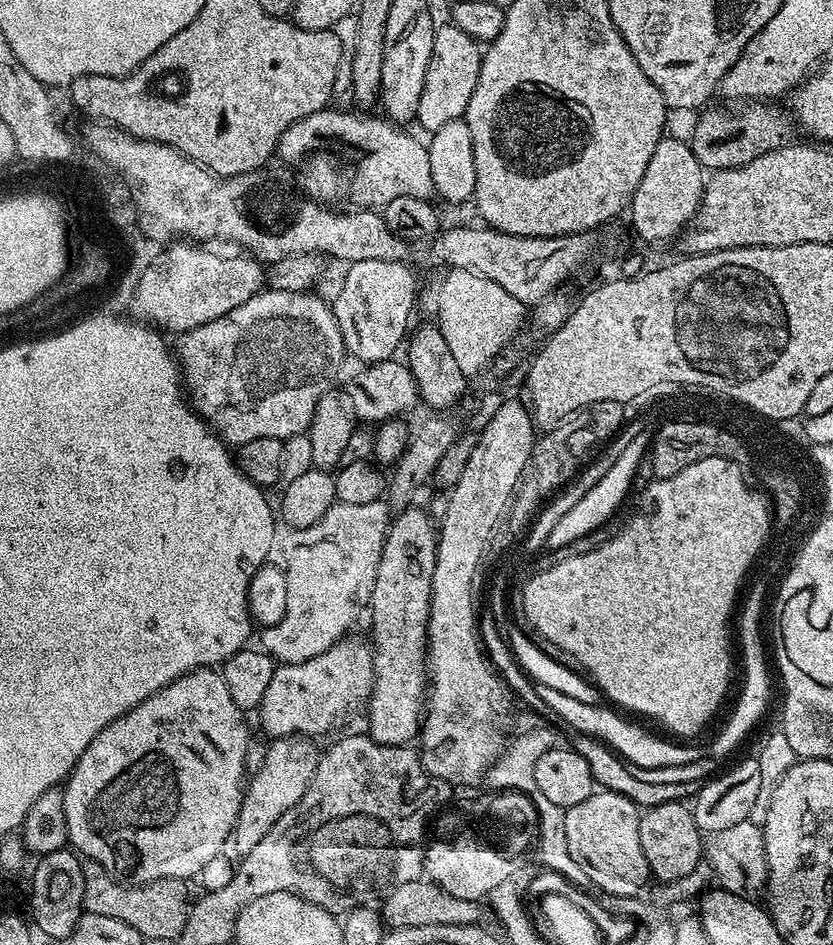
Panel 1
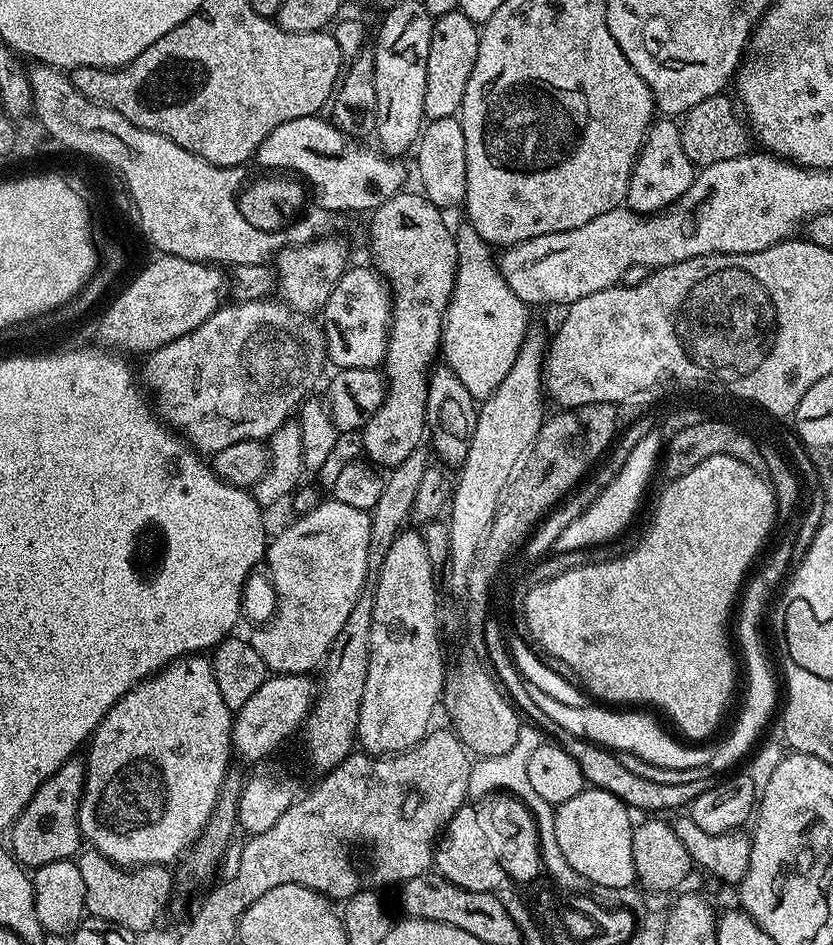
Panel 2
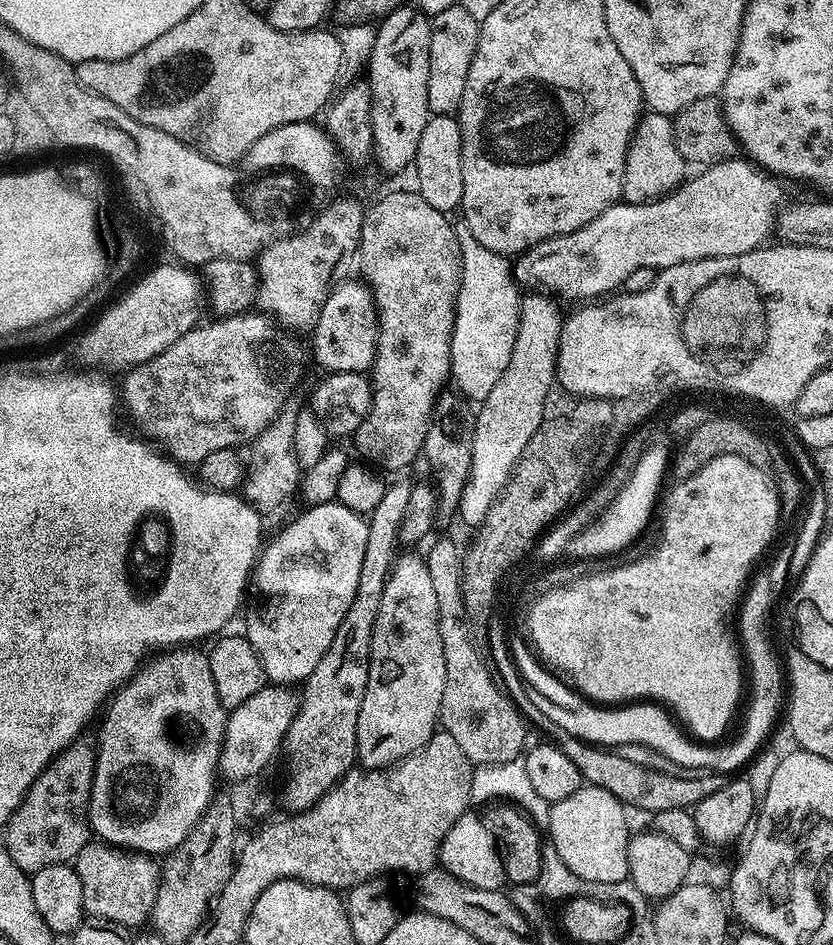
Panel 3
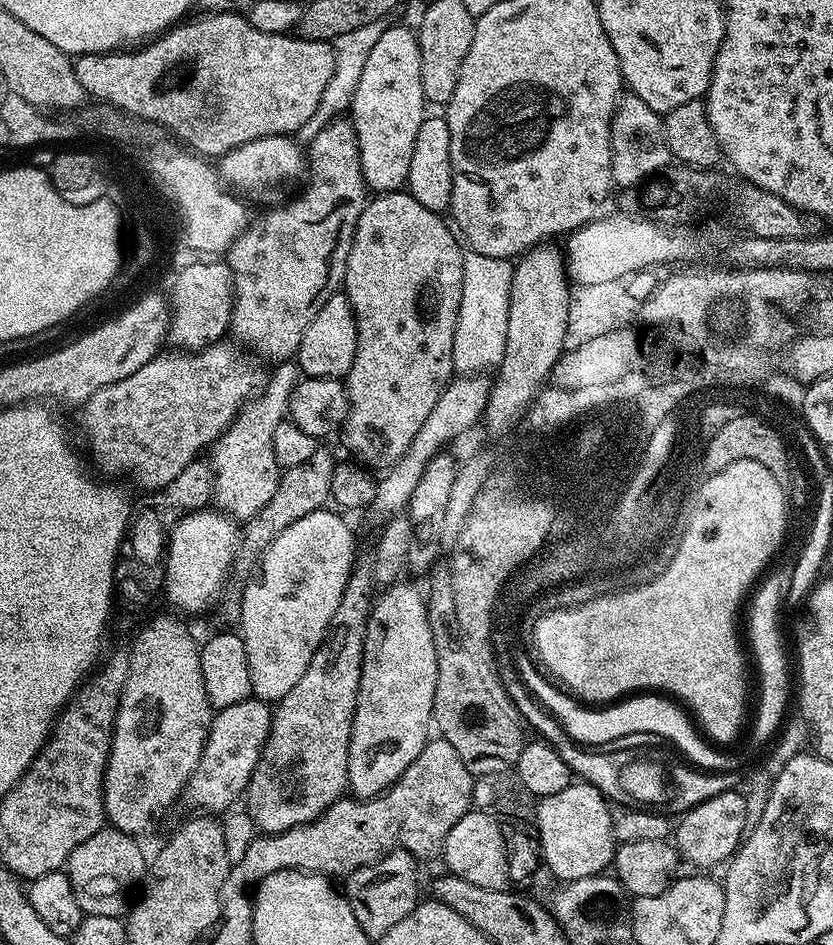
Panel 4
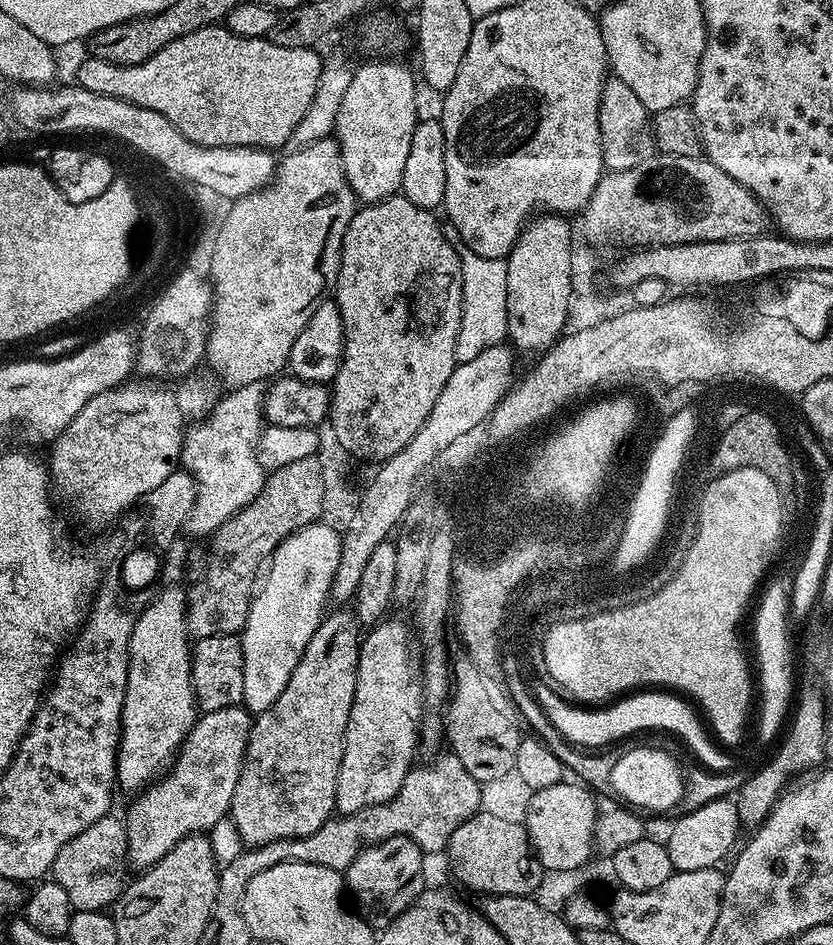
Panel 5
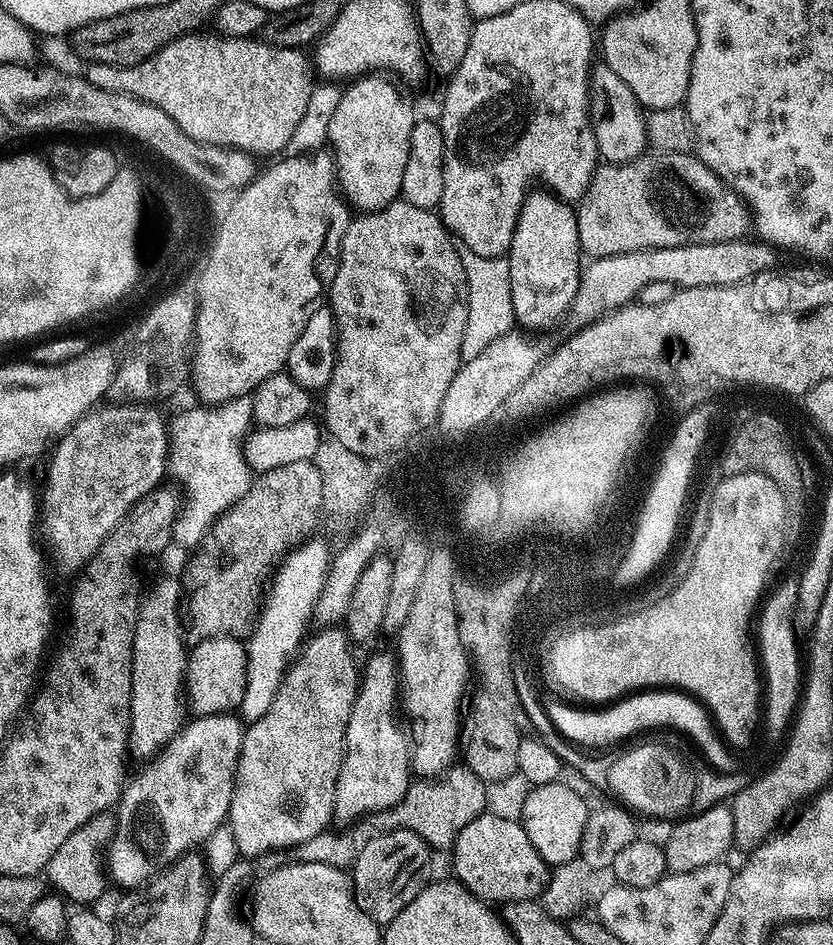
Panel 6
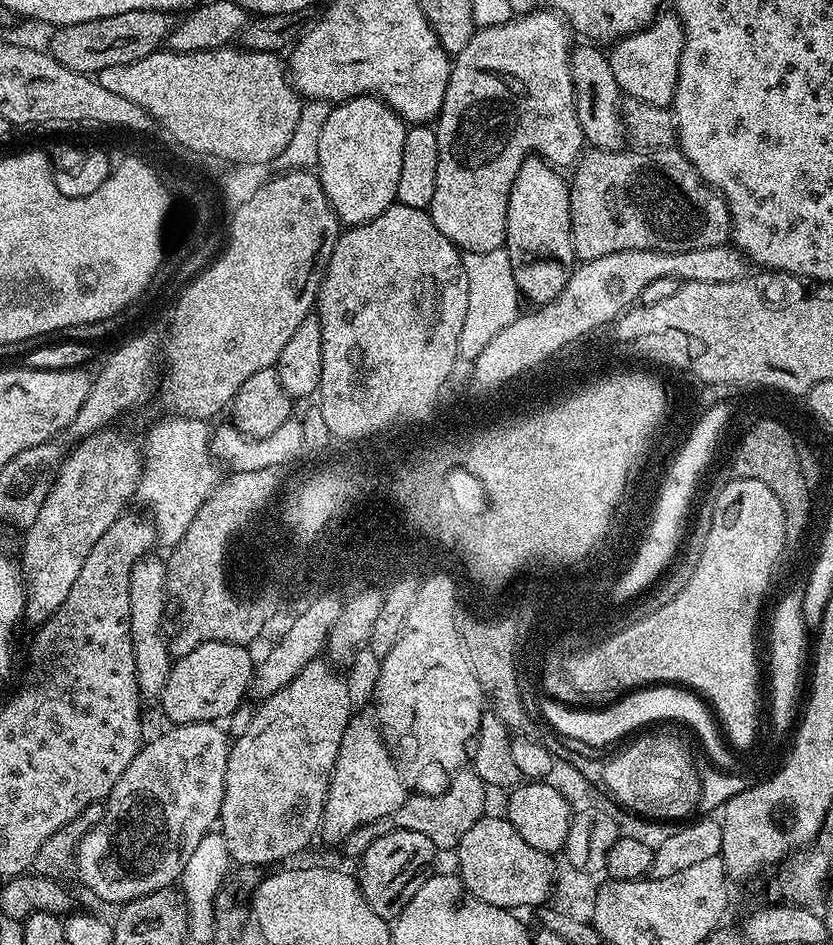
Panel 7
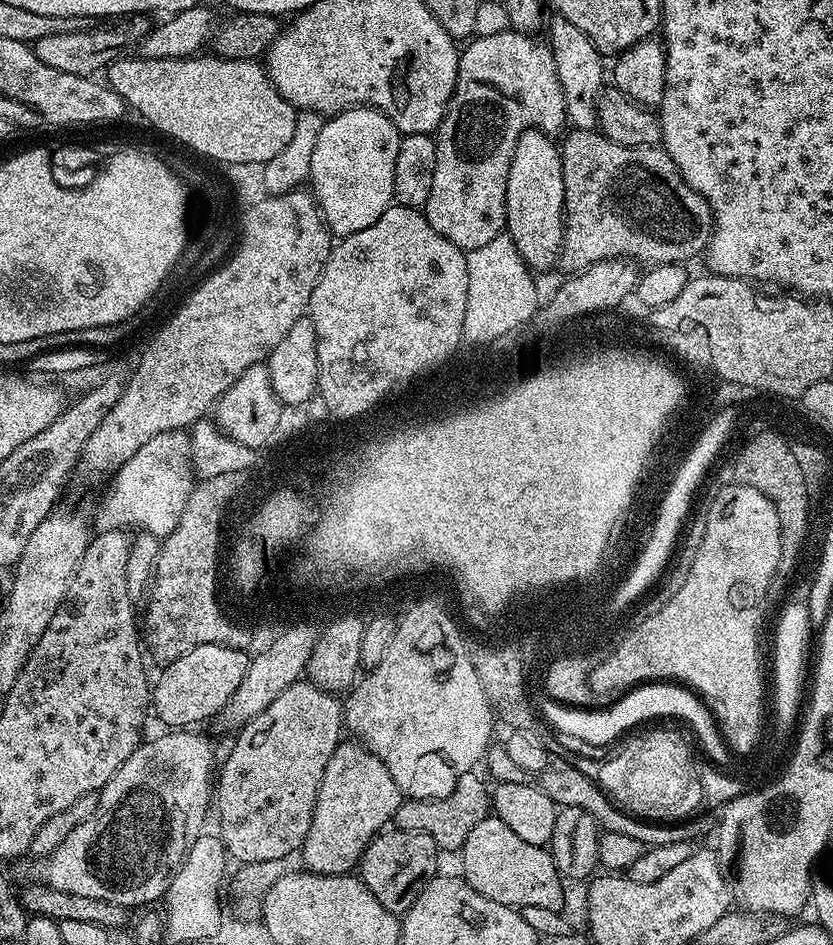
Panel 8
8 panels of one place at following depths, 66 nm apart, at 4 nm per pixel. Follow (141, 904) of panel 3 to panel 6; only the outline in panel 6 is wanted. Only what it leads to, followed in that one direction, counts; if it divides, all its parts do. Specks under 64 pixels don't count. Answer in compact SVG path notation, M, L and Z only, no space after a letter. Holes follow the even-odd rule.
M111 811L99 812L94 814L94 818L90 818L90 822L78 826L78 830L74 830L74 834L70 834L70 838L66 838L66 842L62 842L58 850L54 850L46 869L46 880L51 887L53 884L57 888L53 889L65 901L73 900L73 905L76 906L92 906L95 905L95 900L103 894L106 874L101 863L99 866L98 858L100 856L101 859L101 852L105 849L115 829L115 815Z

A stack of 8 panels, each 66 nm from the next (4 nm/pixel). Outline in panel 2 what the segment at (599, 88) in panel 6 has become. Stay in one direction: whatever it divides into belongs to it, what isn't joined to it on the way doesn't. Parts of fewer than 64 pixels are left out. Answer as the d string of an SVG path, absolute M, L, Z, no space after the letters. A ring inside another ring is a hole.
M672 118L657 119L649 127L644 145L636 156L636 164L632 167L627 207L641 214L659 214L680 200L686 190L690 190L696 174L692 160L686 158L686 150L682 150L680 124Z

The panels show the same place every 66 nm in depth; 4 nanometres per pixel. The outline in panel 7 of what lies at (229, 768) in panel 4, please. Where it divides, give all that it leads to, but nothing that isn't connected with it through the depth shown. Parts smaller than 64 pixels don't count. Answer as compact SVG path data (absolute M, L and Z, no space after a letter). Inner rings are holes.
M216 722L210 724L177 724L169 727L169 732L164 732L161 736L154 737L149 744L147 741L130 762L130 766L126 766L122 778L118 778L114 790L108 795L104 817L82 837L74 857L74 873L76 872L77 878L98 899L105 900L108 904L116 904L115 906L123 906L134 898L142 898L146 894L154 894L155 892L171 889L179 881L190 854L194 854L194 850L198 847L198 842L202 842L205 834L213 831L214 825L220 819L222 798L226 790L226 762L228 761L228 750L230 747L230 736L227 736L220 728L223 727Z

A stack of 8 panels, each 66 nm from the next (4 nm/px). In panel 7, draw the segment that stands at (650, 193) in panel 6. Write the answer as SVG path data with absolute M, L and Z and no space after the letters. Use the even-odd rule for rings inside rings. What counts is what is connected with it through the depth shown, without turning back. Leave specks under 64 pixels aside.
M679 147L659 148L656 152L611 152L602 148L592 148L585 151L576 161L572 174L568 193L572 248L576 252L577 261L602 258L606 254L618 254L622 250L685 252L729 243L732 215L728 203L712 185L701 178L696 167L684 157Z

